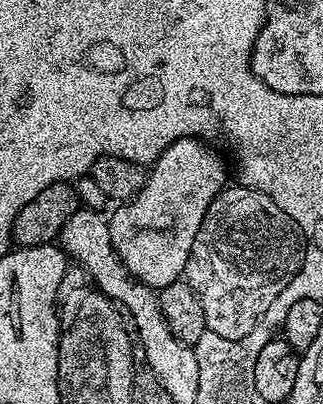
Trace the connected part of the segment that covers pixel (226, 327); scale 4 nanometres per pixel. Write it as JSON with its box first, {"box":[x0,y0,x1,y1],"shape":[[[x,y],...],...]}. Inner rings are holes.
{"box":[184,186,304,339],"shape":[[[227,186],[208,205],[186,262],[184,281],[196,293],[204,309],[207,331],[225,339],[242,339],[259,326],[274,302],[302,268],[304,244],[290,218],[272,197],[254,187]]]}

